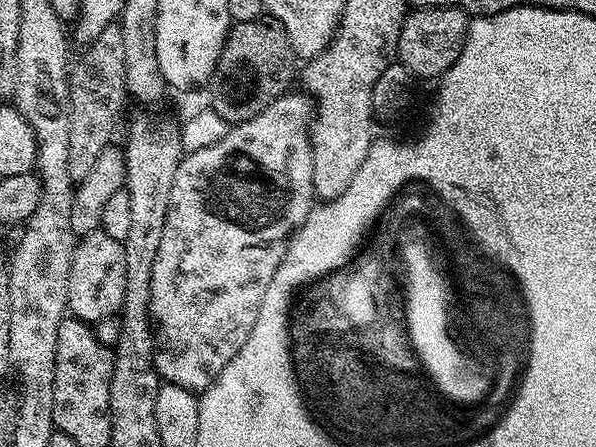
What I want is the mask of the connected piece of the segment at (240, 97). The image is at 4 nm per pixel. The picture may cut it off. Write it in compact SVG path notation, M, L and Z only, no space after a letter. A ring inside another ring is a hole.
M264 16L257 20L234 23L227 31L221 56L209 79L209 108L228 124L238 124L257 116L257 112L269 108L273 100L292 89L291 81L297 78L295 62L297 55L281 20Z

